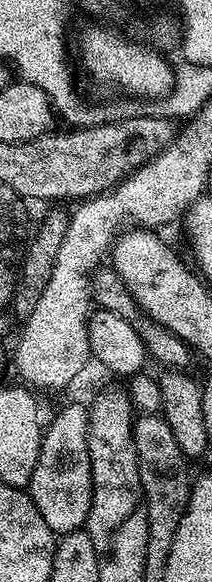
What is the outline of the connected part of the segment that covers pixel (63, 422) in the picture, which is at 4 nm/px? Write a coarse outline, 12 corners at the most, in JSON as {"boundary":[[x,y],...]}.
{"boundary":[[89,410],[44,427],[28,486],[55,533],[85,528],[92,505]]}

